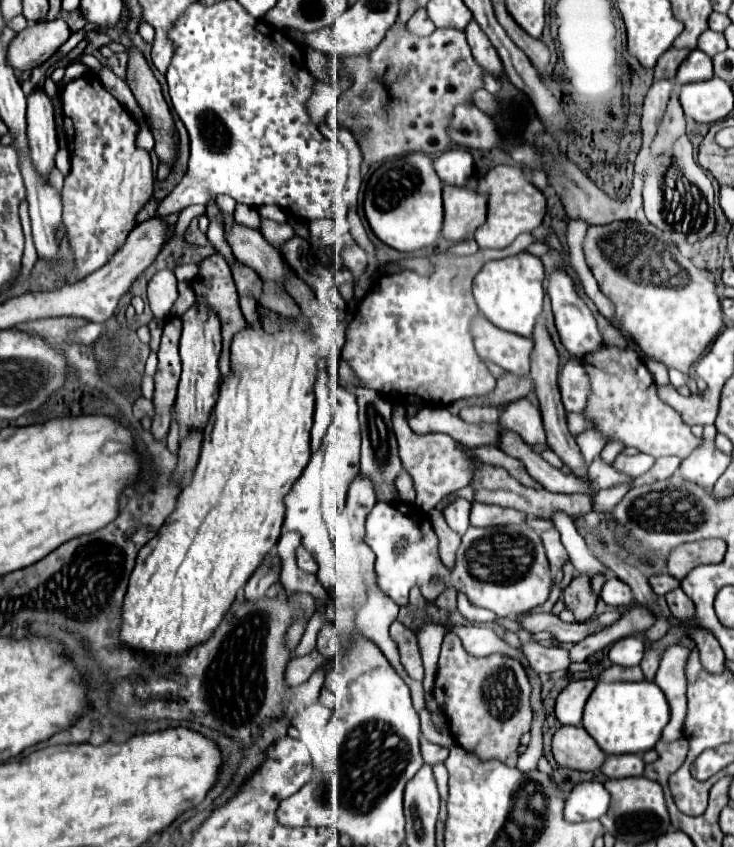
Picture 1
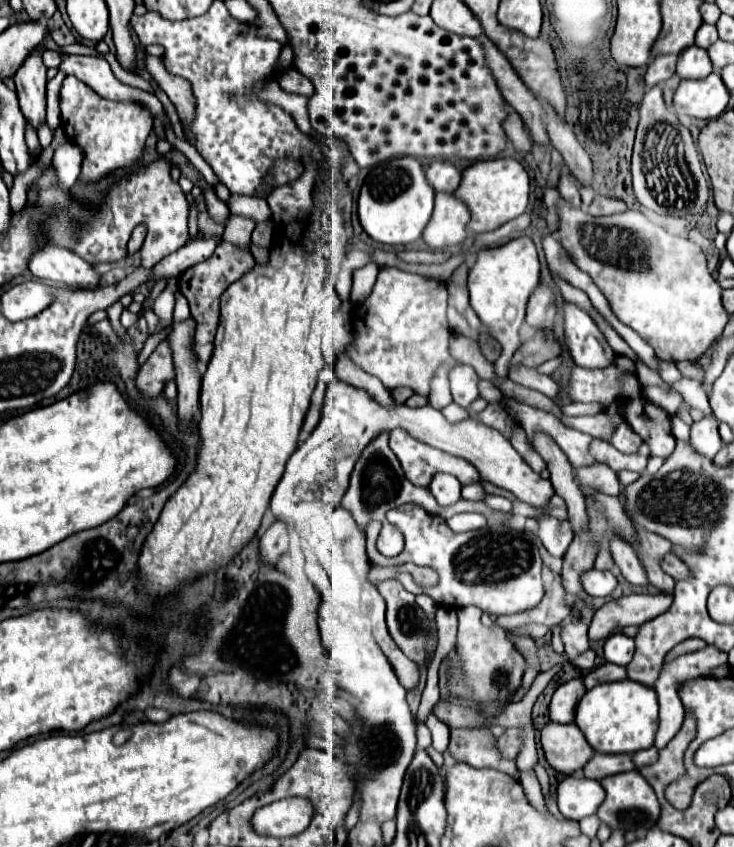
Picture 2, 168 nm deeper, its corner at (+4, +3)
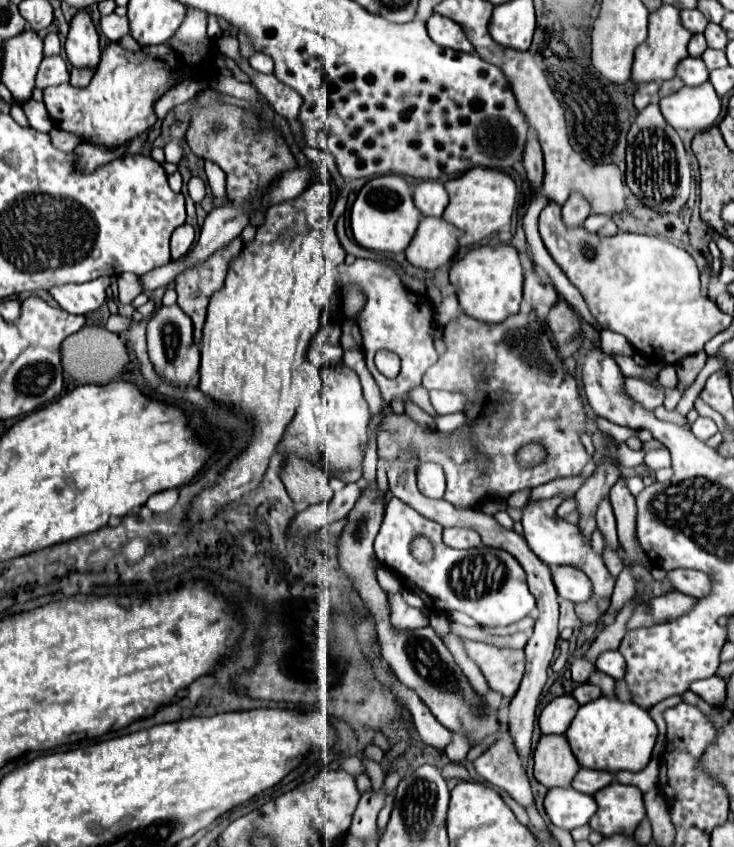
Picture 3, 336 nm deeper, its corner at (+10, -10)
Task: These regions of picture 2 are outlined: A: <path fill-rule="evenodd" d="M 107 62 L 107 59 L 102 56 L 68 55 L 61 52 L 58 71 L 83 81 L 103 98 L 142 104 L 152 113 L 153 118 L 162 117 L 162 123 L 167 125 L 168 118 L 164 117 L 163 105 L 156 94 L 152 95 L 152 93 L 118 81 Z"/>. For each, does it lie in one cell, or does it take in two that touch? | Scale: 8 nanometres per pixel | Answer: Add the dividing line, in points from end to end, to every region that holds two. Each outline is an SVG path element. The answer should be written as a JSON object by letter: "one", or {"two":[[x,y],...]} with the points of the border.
{"A":"one"}

